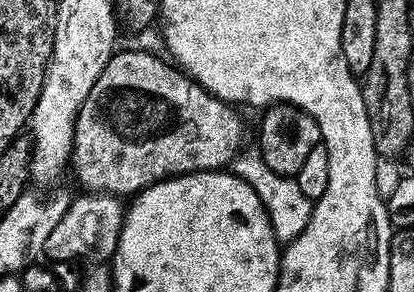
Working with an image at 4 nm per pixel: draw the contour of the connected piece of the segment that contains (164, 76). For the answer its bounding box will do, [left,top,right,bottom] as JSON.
[72,51,244,197]

